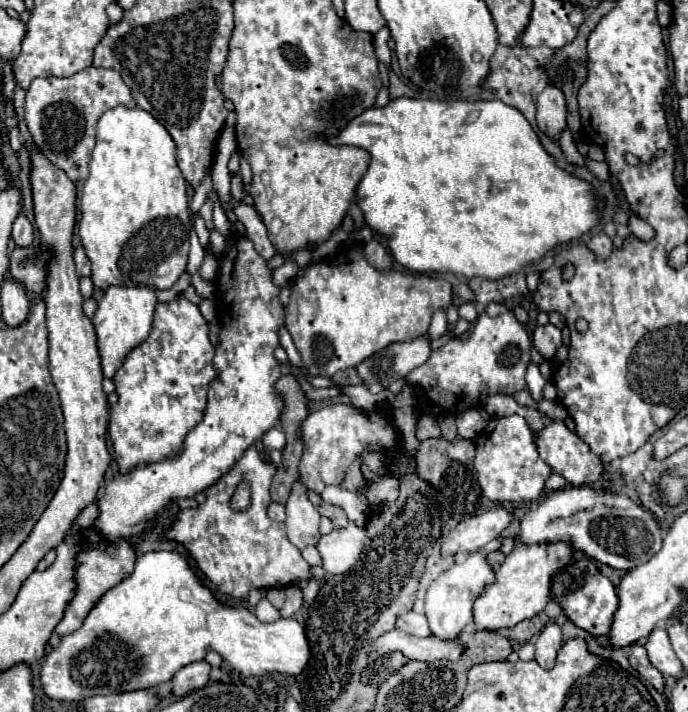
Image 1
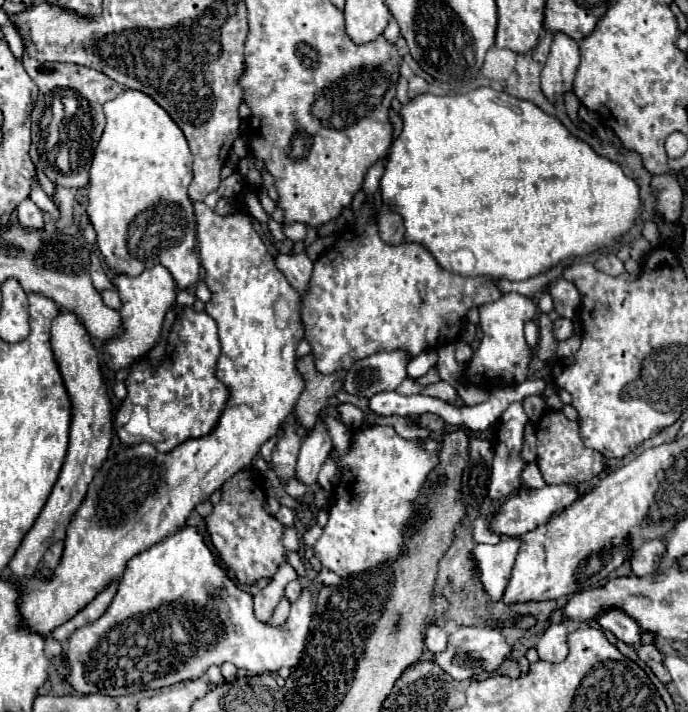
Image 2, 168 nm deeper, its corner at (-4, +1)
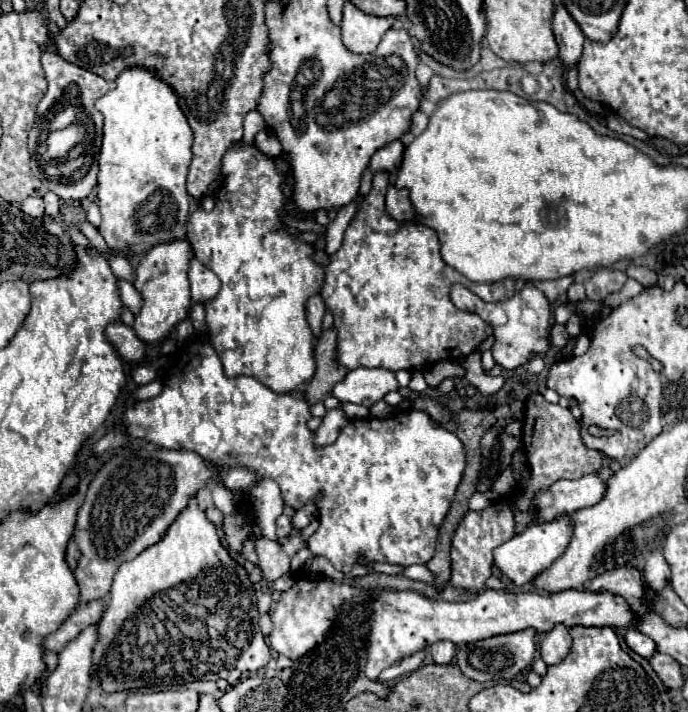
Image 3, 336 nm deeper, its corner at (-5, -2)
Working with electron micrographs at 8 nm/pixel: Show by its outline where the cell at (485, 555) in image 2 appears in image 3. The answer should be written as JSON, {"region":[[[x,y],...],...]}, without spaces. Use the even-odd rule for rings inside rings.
{"region":[[[561,517],[561,519],[555,519],[553,523],[543,523],[543,525],[533,523],[521,535],[515,535],[507,543],[493,549],[493,561],[505,579],[509,579],[513,585],[521,587],[521,585],[529,583],[537,573],[545,571],[567,549],[571,535],[573,533],[571,533],[569,517]]]}

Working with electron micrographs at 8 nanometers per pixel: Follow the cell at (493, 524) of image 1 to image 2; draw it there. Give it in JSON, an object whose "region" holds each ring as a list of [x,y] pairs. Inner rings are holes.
{"region":[[[554,484],[554,486],[544,486],[544,488],[540,488],[540,490],[526,490],[526,488],[522,488],[518,494],[508,496],[508,498],[498,506],[498,510],[496,510],[494,516],[492,516],[490,528],[492,528],[496,534],[522,536],[522,534],[534,530],[538,524],[548,522],[554,514],[562,512],[564,508],[568,508],[570,504],[574,504],[578,498],[580,498],[580,492],[578,492],[578,488],[572,486],[572,484]]]}

